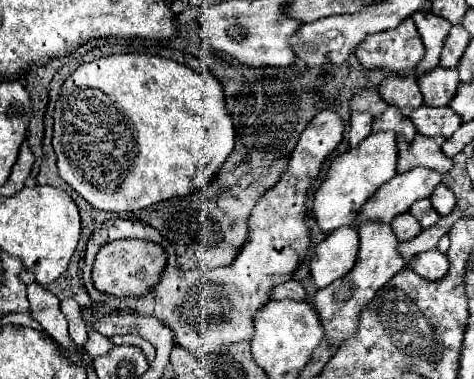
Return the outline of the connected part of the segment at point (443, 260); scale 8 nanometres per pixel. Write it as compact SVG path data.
M433 248L431 252L423 252L423 256L415 258L415 272L425 280L443 280L449 272L449 258L437 248Z

